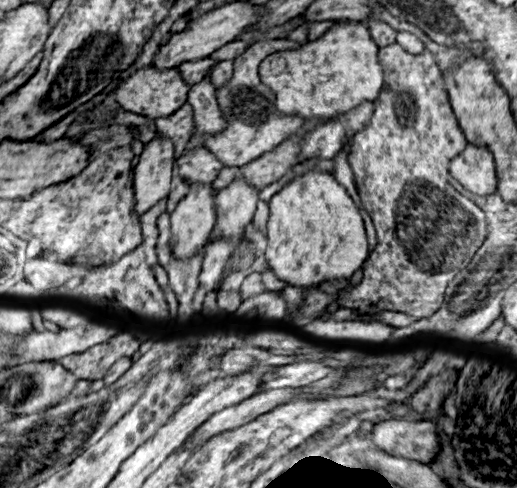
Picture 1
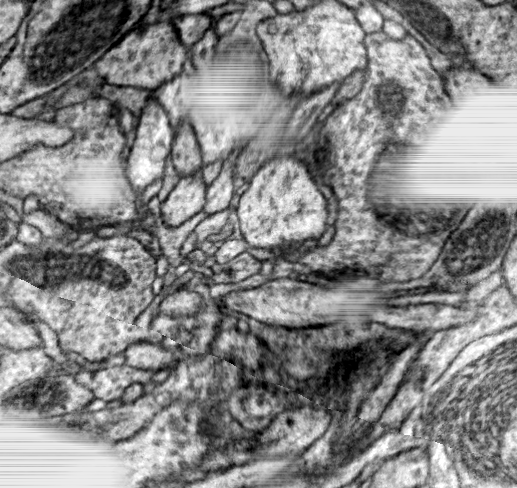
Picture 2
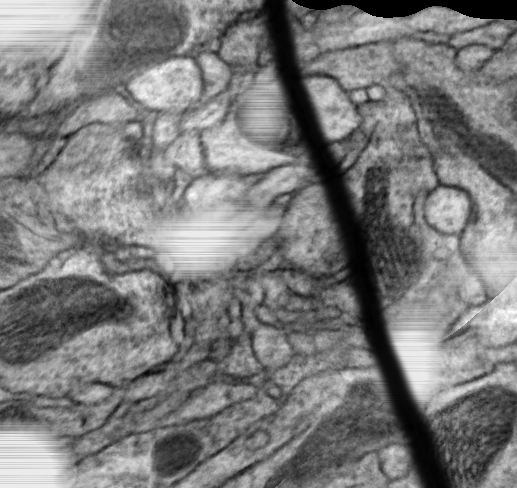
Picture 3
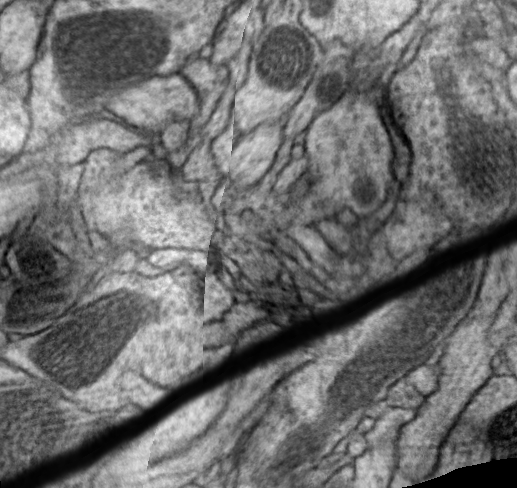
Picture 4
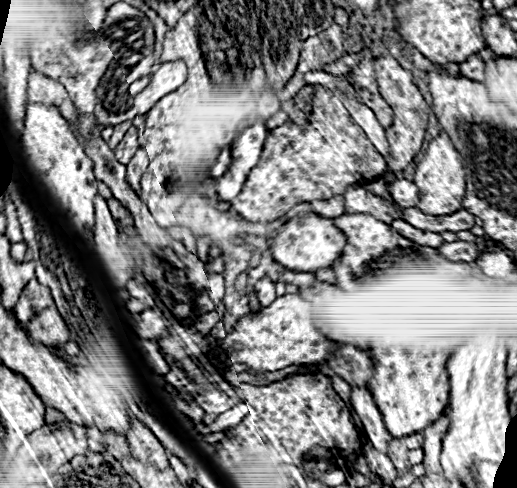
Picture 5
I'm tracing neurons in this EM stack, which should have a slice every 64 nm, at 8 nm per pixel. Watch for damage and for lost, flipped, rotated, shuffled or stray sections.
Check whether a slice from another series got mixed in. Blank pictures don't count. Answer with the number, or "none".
none

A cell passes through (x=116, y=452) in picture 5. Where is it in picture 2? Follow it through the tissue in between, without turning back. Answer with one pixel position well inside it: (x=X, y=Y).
(x=445, y=481)

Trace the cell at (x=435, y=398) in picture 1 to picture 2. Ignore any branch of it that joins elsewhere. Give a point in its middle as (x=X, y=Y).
(x=408, y=397)

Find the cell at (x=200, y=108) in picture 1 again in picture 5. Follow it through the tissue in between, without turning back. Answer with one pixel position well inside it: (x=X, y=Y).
(x=464, y=251)

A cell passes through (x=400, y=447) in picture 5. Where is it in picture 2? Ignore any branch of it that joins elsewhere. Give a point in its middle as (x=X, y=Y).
(x=356, y=82)

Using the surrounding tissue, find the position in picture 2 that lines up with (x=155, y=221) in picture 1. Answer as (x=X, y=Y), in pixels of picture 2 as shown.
(x=144, y=205)

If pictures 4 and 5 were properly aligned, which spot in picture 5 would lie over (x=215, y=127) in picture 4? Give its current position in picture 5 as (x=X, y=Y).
(x=395, y=225)

